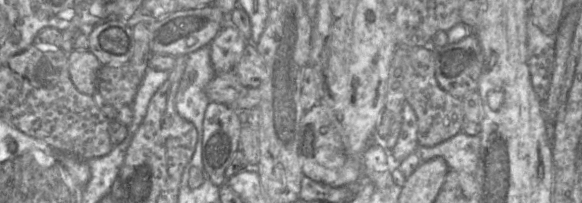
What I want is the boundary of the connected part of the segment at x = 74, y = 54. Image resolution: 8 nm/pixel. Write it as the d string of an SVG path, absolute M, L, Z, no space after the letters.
M74 49L68 54L70 78L83 94L92 96L97 91L97 76L101 67L100 61L89 49Z

